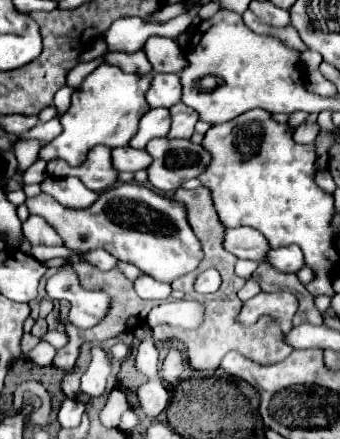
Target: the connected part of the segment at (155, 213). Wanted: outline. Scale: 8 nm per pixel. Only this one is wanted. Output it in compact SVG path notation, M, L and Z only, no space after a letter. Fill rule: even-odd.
M135 182L115 184L105 192L99 192L95 204L83 210L67 208L43 192L39 196L27 198L25 204L31 214L43 216L53 228L57 228L69 250L89 252L103 248L117 260L129 262L161 282L173 282L175 278L193 272L203 258L201 244L193 236L193 230L187 222L187 210L183 202L177 202L171 196L159 194Z

